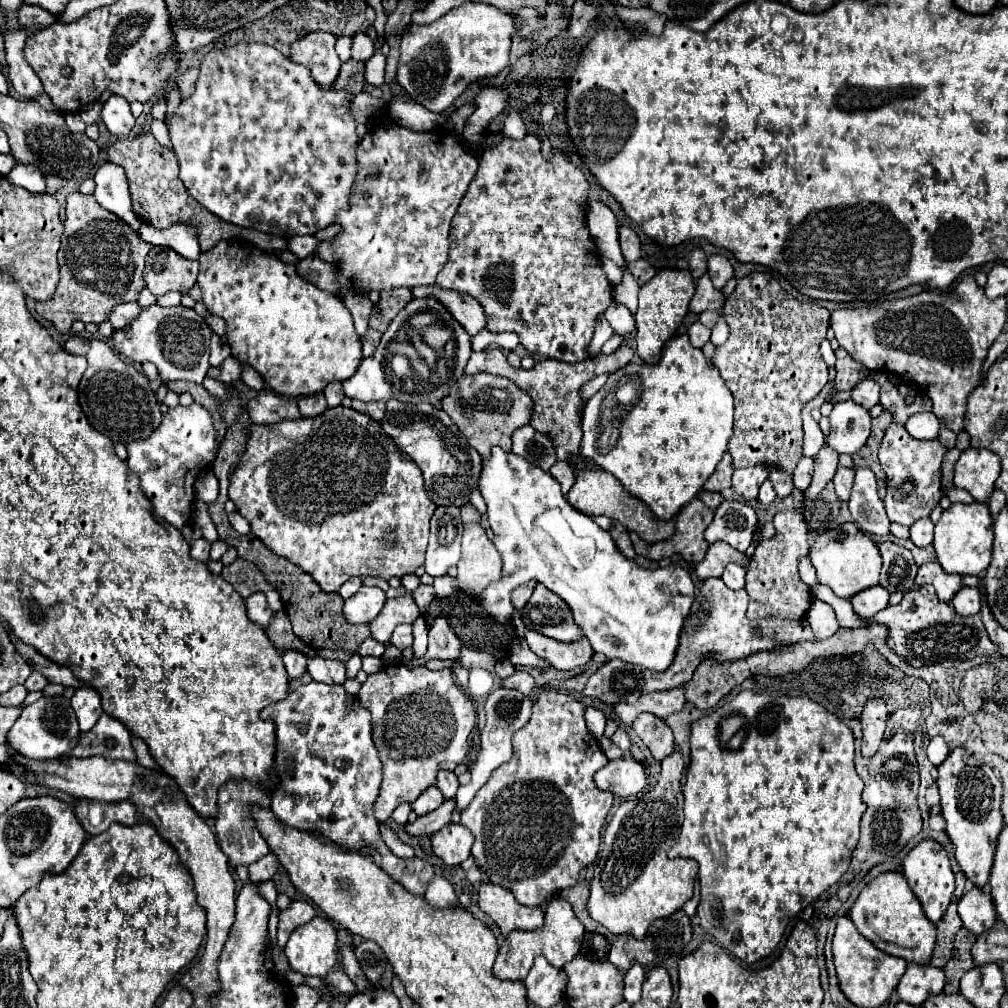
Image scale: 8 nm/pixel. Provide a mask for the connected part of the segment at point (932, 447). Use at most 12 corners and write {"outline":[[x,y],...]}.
{"outline":[[891,424],[879,446],[885,510],[911,526],[941,500],[947,448]]}

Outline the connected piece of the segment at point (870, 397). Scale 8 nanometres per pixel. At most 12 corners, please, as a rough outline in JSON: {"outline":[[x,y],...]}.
{"outline":[[865,378],[855,386],[851,398],[871,410],[879,404],[881,386]]}

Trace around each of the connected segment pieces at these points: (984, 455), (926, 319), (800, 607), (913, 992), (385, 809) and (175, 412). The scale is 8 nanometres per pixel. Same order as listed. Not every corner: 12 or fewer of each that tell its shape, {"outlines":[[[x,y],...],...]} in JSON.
{"outlines":[[[967,448],[955,464],[955,486],[989,500],[1001,460]],[[965,276],[831,312],[869,370],[917,384],[959,434],[1005,324]],[[803,508],[773,520],[747,568],[749,620],[801,618],[797,564],[809,554]],[[909,964],[899,980],[903,1002],[921,1006],[943,992],[945,974]],[[385,666],[373,716],[387,822],[469,752],[477,712],[451,668]],[[199,404],[163,414],[129,444],[155,516],[181,530],[193,482],[215,458]]]}

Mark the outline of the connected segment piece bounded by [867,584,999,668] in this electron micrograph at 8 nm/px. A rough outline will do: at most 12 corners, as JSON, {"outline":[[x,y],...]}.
{"outline":[[931,584],[867,622],[913,668],[997,654],[981,616]]}

